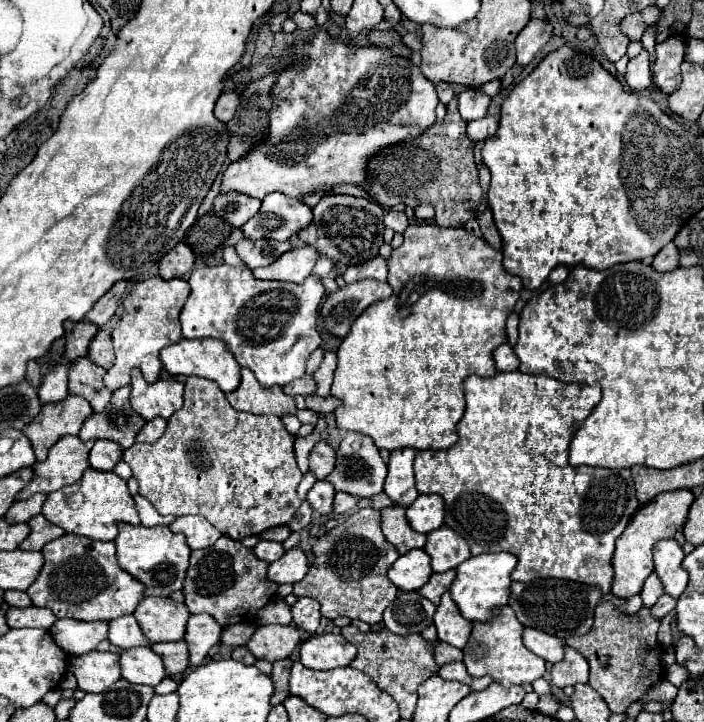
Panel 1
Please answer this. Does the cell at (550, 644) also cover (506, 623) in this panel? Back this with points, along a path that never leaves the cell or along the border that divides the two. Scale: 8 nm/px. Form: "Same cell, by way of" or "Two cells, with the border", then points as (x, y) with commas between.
Two cells, with the border (525, 628), (522, 637), (524, 645), (532, 653), (539, 655), (547, 662)

